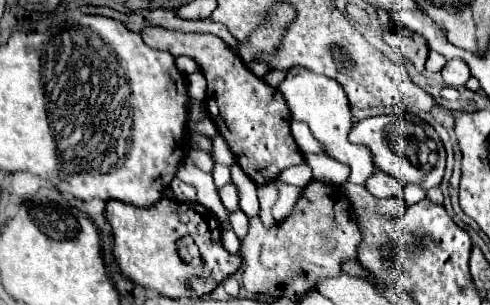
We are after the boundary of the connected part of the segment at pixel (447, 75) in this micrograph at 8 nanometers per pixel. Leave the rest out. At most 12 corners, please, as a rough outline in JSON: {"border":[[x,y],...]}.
{"border":[[450,59],[442,67],[442,79],[450,87],[462,87],[470,79],[462,59]]}

